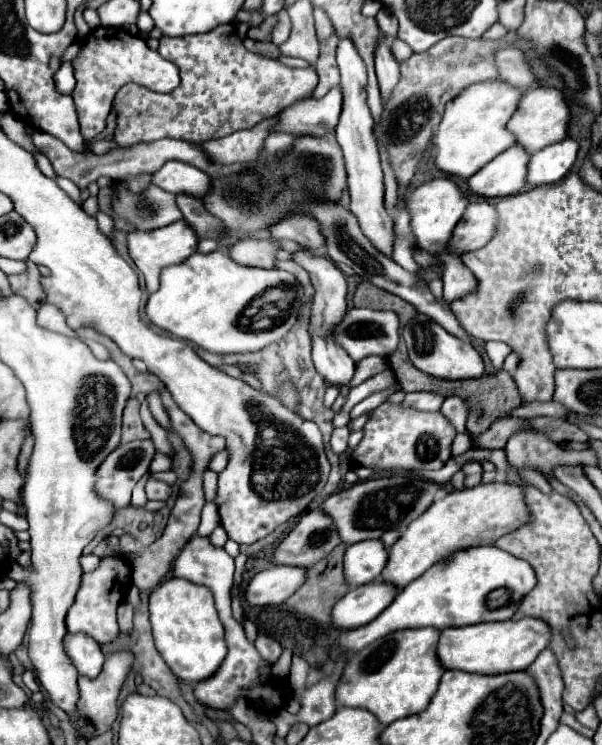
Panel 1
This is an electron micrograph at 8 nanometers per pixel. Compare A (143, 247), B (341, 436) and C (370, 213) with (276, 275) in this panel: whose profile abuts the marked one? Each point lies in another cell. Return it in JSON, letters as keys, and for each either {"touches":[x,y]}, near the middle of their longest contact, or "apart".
{"A":{"touches":[166,267]},"B":"apart","C":"apart"}

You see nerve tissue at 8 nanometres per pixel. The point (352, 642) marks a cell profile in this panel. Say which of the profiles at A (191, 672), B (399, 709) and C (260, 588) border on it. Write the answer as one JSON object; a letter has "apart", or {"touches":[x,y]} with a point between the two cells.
{"A":"apart","B":{"touches":[395,631]},"C":"apart"}

